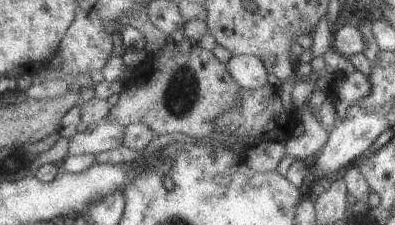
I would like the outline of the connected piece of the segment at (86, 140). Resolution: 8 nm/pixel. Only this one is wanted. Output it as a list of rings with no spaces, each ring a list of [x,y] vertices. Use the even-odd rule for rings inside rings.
[[[103,120],[91,132],[76,132],[68,138],[69,155],[95,155],[122,144],[123,127],[115,121]]]

